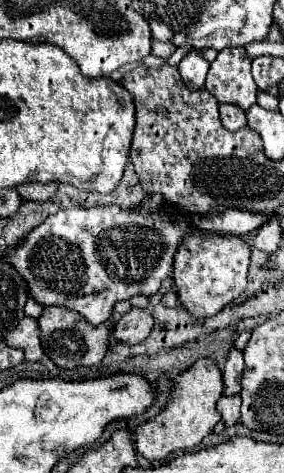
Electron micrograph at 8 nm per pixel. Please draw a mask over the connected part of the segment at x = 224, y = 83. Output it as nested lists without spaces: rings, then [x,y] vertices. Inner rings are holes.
[[[245,48],[221,50],[211,64],[205,88],[221,104],[237,104],[243,110],[249,110],[257,100],[257,84],[251,76],[251,58]]]

